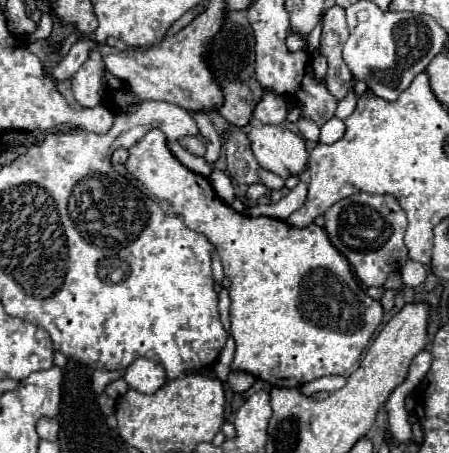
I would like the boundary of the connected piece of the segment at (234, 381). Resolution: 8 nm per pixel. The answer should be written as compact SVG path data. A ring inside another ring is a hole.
M230 372L230 376L228 376L228 384L234 392L246 392L254 384L254 380L256 378L246 372Z

